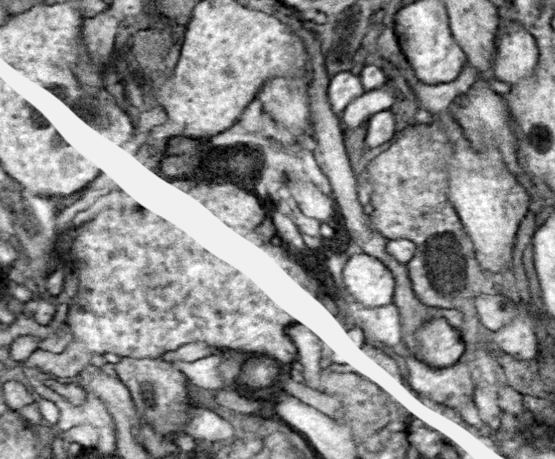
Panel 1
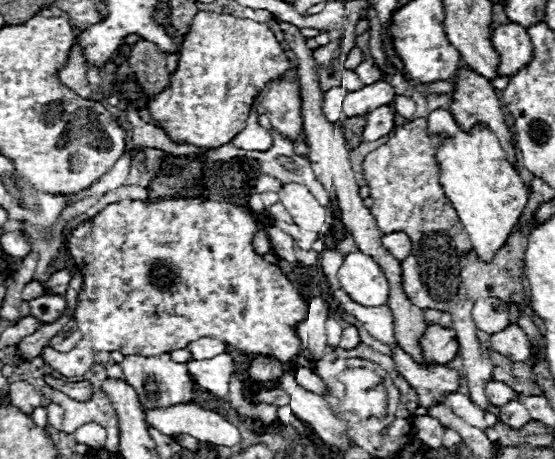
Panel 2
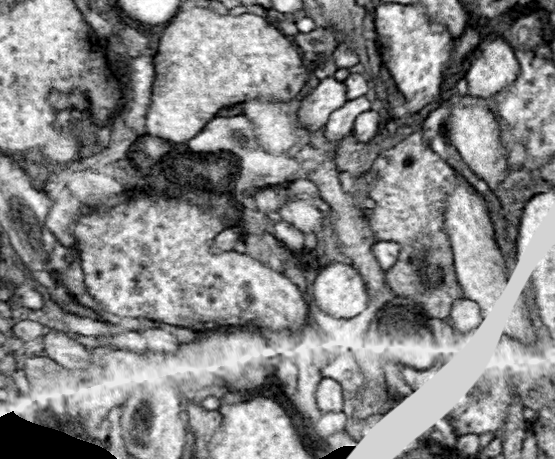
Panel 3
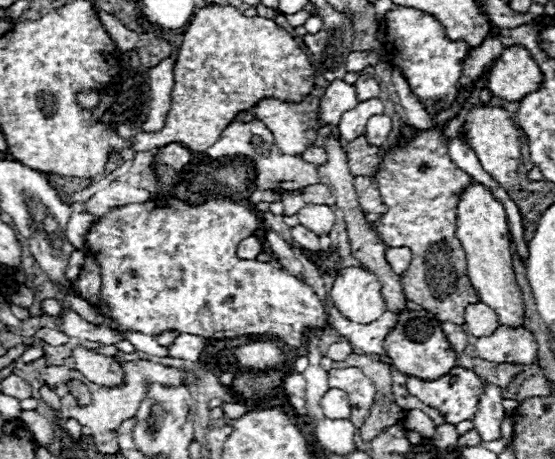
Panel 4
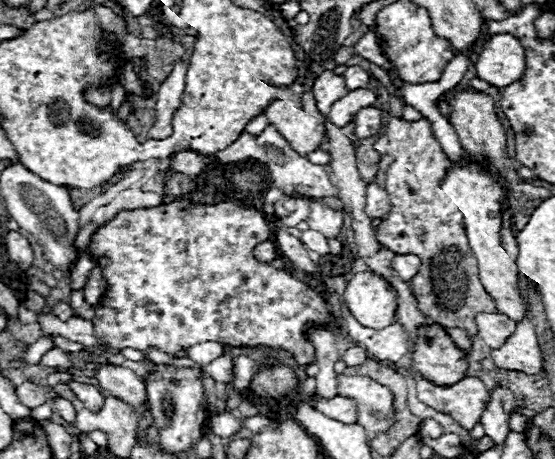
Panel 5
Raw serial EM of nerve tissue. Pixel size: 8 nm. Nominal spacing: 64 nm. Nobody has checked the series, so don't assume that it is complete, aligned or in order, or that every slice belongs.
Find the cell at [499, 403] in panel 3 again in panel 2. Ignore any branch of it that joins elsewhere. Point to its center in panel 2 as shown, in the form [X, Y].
[432, 385]

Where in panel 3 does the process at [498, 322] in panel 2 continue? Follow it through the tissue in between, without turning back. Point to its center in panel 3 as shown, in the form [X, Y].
[466, 315]

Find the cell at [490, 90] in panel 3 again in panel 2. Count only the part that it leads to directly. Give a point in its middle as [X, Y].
[512, 40]

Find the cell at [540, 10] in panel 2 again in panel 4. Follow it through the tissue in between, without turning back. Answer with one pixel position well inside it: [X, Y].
[521, 3]

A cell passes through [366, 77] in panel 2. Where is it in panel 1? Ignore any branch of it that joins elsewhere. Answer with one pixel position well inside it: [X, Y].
[374, 78]

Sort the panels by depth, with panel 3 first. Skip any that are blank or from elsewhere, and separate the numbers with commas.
3, 4, 5, 1, 2

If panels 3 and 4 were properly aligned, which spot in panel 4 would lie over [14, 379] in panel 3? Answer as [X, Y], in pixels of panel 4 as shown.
[36, 389]

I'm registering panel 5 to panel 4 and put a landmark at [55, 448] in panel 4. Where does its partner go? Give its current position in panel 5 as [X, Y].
[66, 456]

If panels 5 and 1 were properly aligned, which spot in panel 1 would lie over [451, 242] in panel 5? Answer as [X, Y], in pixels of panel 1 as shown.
[444, 228]

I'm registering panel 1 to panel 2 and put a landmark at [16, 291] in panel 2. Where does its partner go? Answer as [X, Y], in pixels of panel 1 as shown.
[7, 295]

